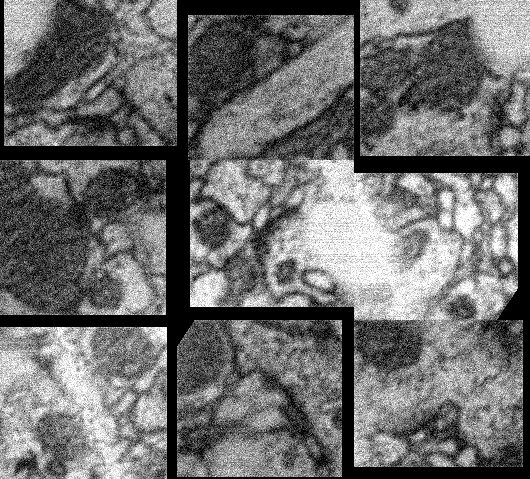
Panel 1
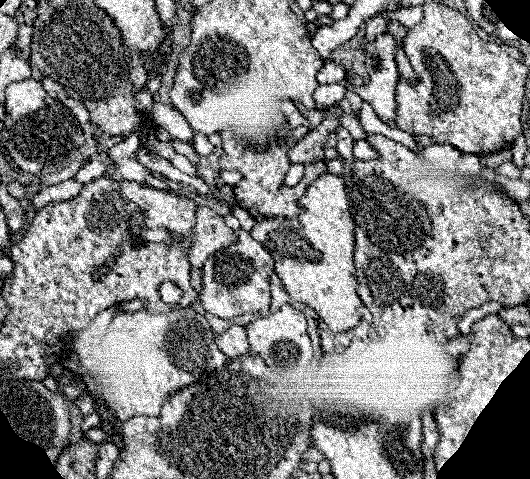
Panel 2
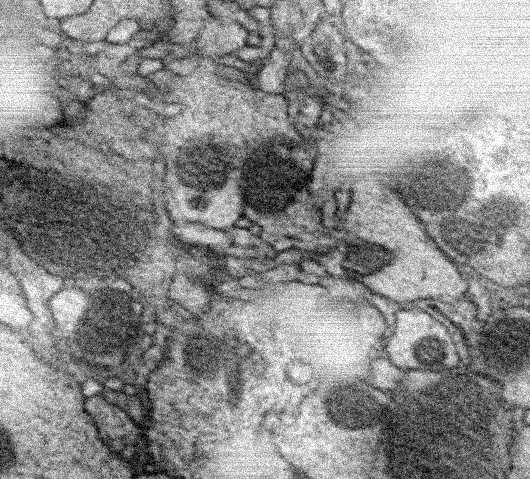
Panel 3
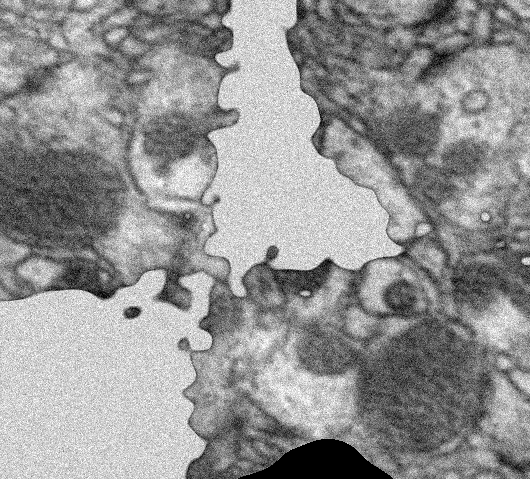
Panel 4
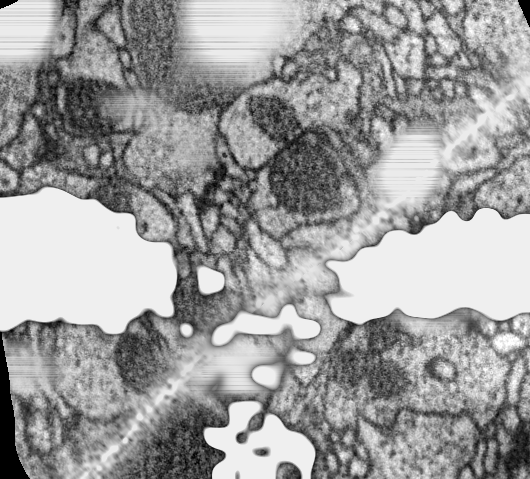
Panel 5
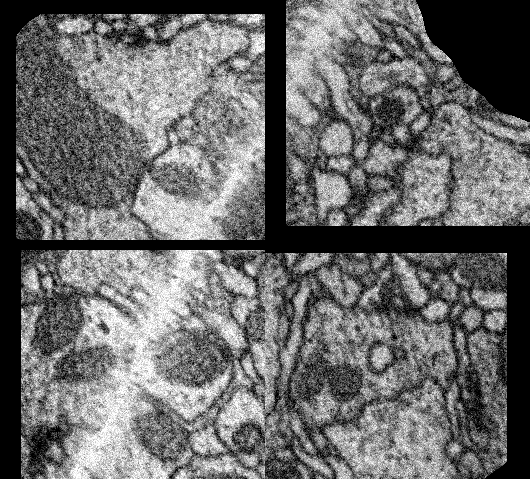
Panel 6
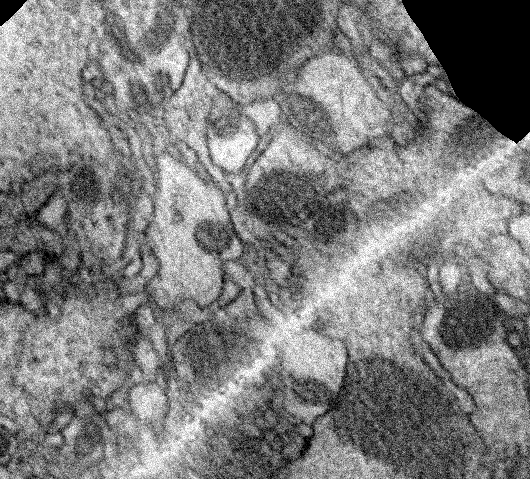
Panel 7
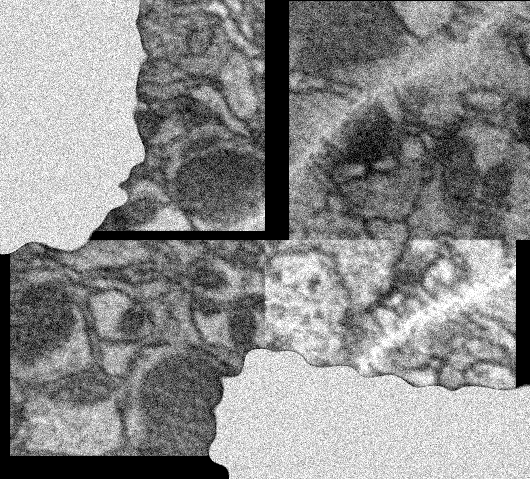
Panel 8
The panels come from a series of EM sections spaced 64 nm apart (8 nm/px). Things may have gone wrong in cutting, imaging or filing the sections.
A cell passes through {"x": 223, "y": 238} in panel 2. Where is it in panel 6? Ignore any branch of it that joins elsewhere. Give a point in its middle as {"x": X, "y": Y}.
{"x": 223, "y": 325}

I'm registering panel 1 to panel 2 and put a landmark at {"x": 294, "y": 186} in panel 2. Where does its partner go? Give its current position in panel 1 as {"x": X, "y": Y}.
{"x": 299, "y": 278}

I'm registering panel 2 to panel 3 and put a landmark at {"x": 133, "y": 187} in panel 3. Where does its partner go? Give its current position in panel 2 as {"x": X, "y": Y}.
{"x": 149, "y": 44}

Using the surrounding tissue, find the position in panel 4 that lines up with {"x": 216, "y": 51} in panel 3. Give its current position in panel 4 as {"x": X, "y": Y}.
{"x": 182, "y": 19}

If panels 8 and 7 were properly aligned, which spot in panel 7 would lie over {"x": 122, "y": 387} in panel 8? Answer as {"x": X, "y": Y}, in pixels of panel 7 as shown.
{"x": 278, "y": 88}

